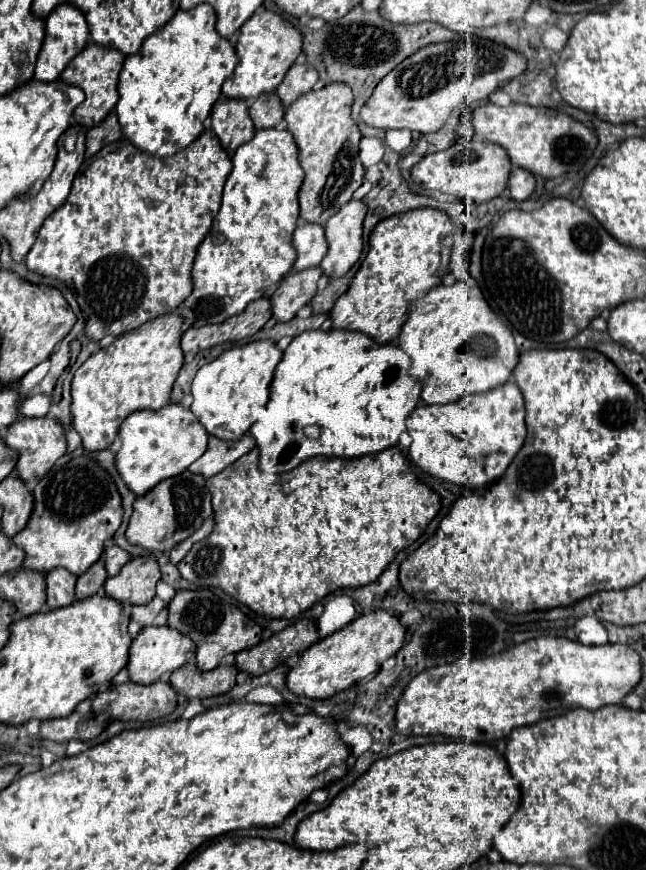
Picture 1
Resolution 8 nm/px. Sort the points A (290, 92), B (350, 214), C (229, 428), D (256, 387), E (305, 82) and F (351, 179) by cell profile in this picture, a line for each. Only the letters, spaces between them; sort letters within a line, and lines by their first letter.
A E
B
C D
F

